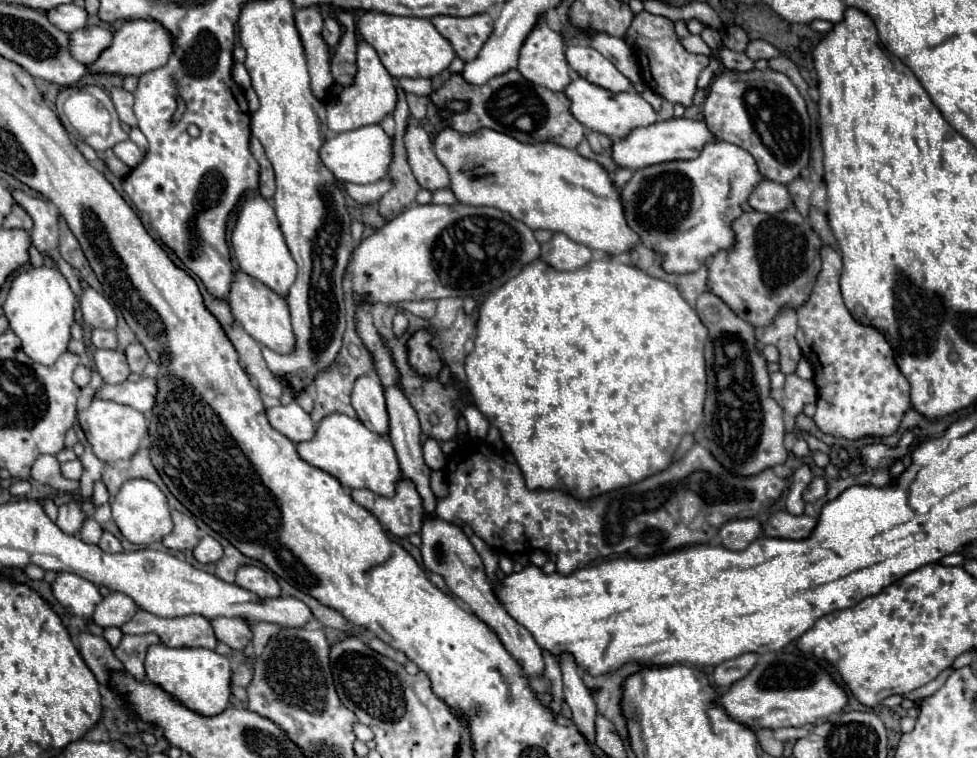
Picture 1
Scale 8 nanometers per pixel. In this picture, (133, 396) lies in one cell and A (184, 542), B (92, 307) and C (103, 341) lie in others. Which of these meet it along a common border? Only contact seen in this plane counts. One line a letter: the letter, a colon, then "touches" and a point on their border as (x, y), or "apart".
A: apart
B: apart
C: apart

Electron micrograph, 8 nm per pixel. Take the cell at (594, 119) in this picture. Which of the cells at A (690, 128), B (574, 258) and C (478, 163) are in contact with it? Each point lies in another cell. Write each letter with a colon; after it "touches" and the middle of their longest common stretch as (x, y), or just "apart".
A: touches (635, 128)
B: apart
C: apart

